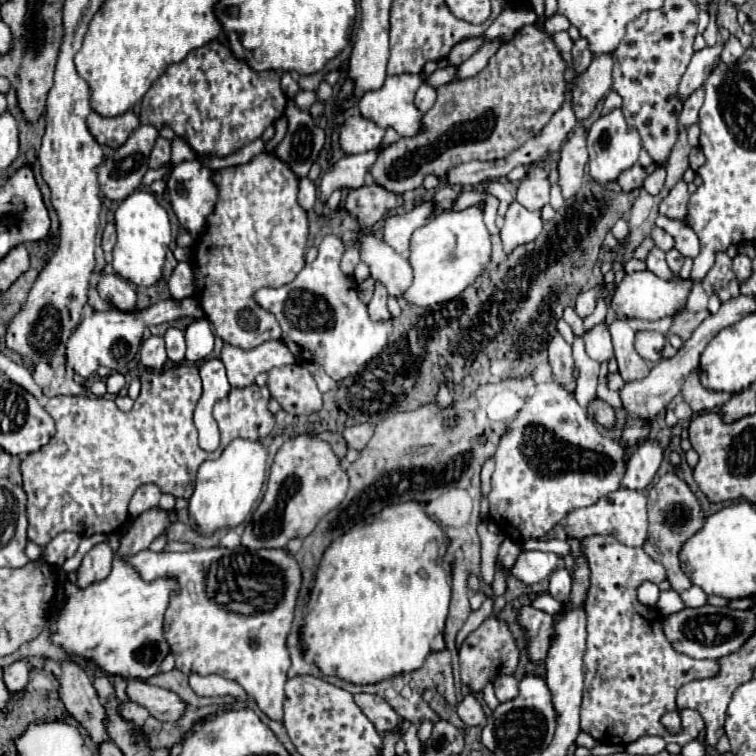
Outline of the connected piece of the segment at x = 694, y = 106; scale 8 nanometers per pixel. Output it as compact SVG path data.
M704 89L696 90L685 102L679 113L679 123L688 128L699 121L699 110L704 101Z

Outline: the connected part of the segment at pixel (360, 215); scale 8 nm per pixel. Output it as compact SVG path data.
M370 183L356 191L350 191L346 199L346 209L352 215L356 215L358 223L364 229L368 225L374 225L384 215L384 211L398 207L400 201L402 201L400 195L384 191L382 187L376 187L374 183Z

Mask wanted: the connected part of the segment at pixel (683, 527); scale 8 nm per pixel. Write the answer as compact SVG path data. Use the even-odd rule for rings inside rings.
M674 471L662 475L658 483L650 489L648 493L648 539L644 543L644 551L652 555L652 559L660 559L660 563L664 563L668 571L668 581L672 589L678 593L690 589L692 585L680 567L680 559L678 559L680 549L690 537L694 537L704 527L704 521L706 517L702 513L702 507L696 495Z

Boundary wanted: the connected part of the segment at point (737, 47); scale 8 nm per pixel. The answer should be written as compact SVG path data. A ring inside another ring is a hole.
M730 35L730 39L728 39L726 45L724 45L724 51L722 51L722 55L720 55L720 61L722 61L722 63L736 63L736 59L740 59L742 53L744 53L744 47L740 45L738 37Z

